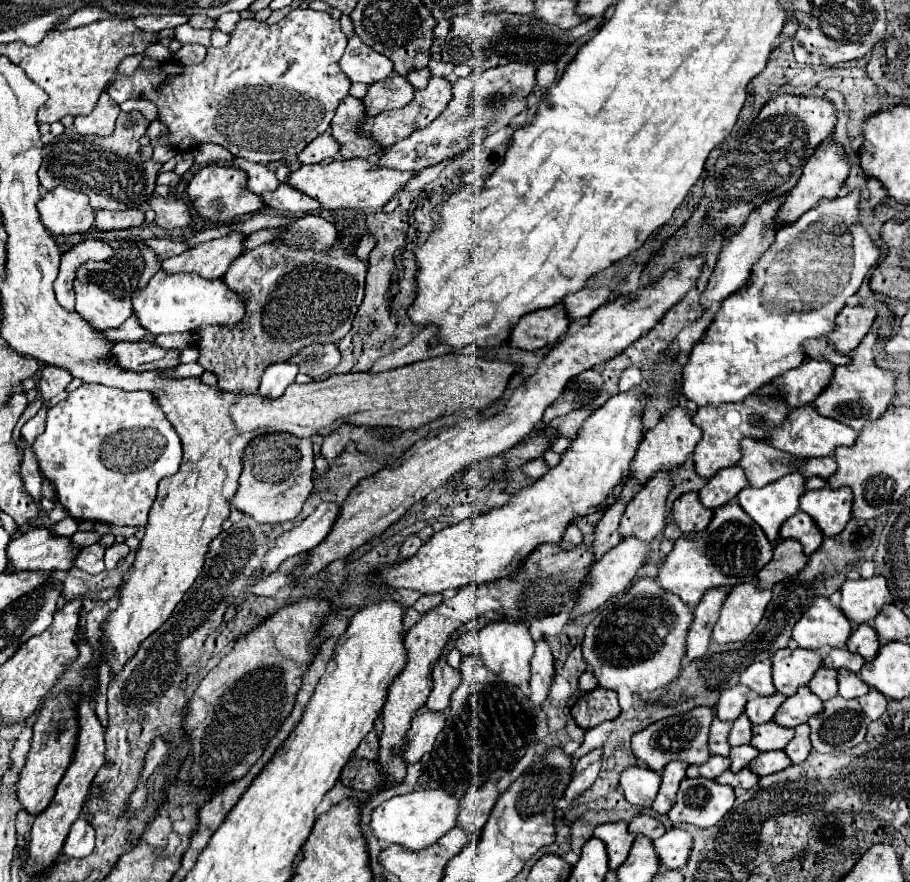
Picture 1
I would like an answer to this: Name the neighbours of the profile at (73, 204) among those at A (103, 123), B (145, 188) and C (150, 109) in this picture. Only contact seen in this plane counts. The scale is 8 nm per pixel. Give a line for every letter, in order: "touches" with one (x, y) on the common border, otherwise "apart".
A: apart
B: touches (74, 191)
C: apart

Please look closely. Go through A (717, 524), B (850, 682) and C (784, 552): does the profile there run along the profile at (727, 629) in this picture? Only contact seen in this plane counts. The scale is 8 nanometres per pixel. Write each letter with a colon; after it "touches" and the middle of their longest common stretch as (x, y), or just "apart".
A: touches (744, 582)
B: apart
C: touches (761, 587)

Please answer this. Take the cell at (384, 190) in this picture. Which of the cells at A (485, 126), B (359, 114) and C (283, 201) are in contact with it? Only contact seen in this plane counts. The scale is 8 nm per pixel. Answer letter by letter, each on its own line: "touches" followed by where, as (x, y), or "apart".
A: touches (394, 168)
B: touches (358, 157)
C: touches (303, 191)

